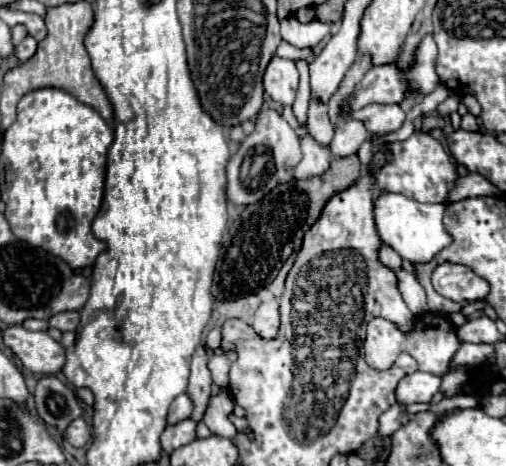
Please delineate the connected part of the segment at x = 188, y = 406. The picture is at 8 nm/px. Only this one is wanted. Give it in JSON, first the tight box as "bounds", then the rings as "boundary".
{"bounds":[169,393,193,423],"boundary":[[[181,393],[173,403],[171,403],[171,409],[169,409],[169,423],[177,423],[181,419],[187,419],[191,417],[191,409],[193,409],[193,401],[187,393]]]}

